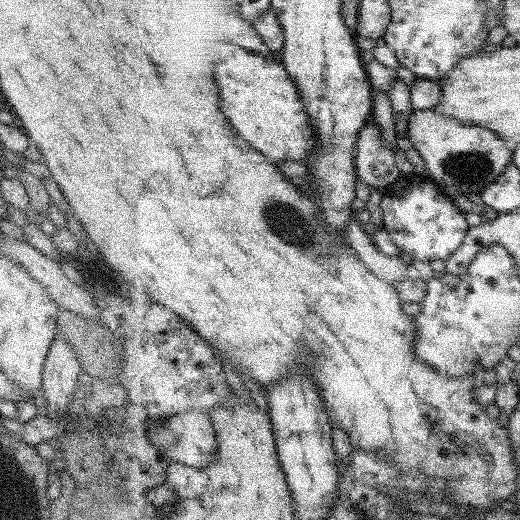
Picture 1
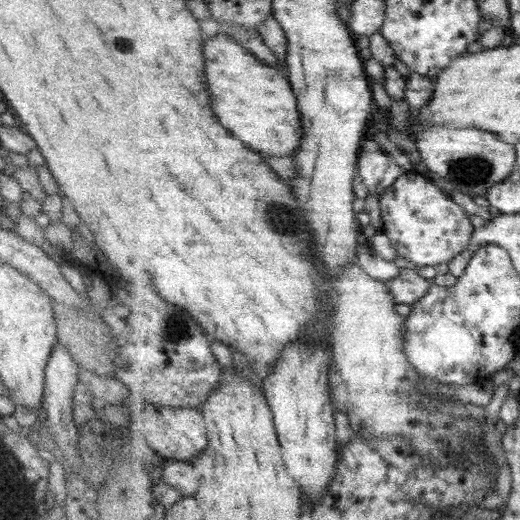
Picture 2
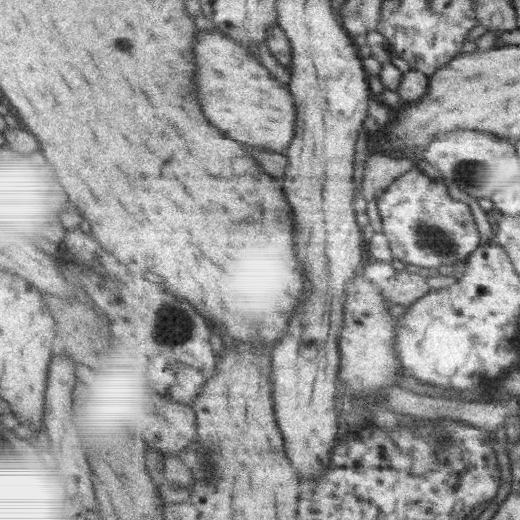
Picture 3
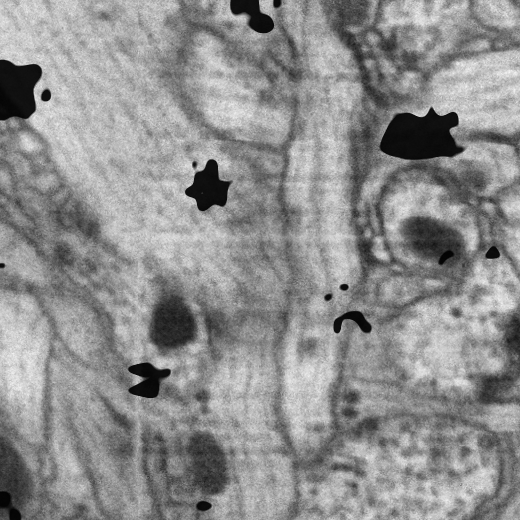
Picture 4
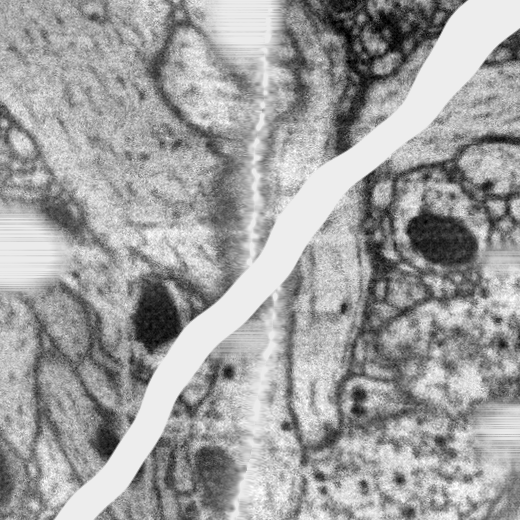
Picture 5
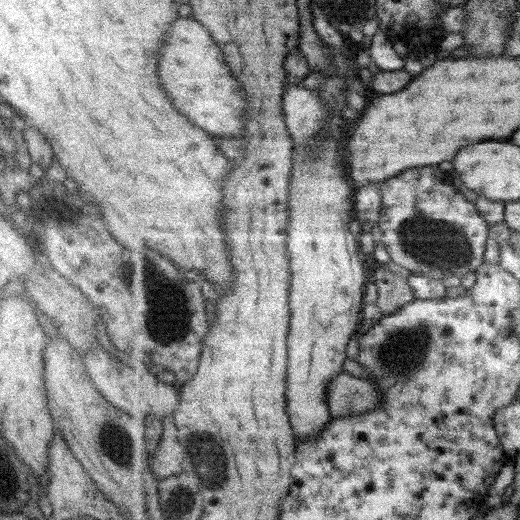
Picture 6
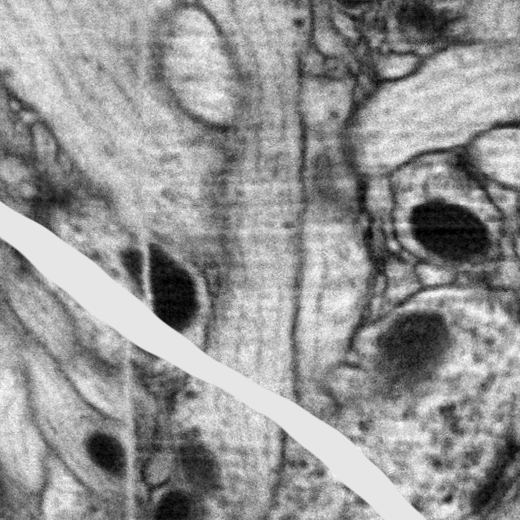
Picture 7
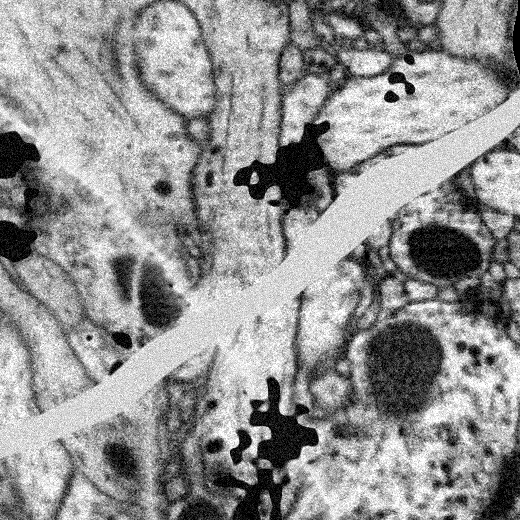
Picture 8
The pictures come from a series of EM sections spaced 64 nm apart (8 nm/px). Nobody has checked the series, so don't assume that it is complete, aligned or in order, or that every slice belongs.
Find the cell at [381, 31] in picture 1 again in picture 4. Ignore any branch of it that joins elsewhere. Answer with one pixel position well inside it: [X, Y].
[359, 4]

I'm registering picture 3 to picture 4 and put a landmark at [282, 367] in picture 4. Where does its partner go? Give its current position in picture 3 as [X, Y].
[282, 367]

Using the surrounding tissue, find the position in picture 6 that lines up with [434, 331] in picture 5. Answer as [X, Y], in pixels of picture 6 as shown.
[422, 330]

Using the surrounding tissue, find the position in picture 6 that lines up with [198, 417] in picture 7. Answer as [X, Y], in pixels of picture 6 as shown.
[205, 408]

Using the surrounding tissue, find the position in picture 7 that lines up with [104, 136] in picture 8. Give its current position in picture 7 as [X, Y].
[115, 141]

